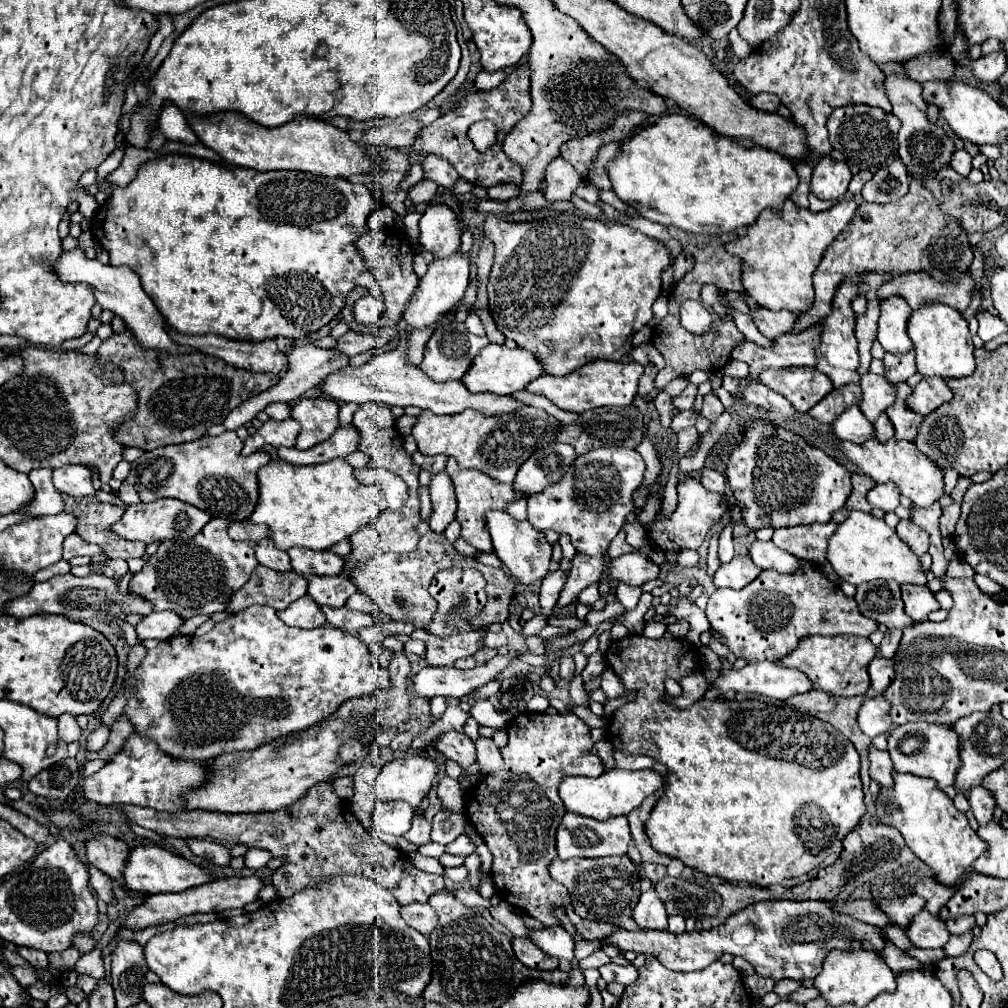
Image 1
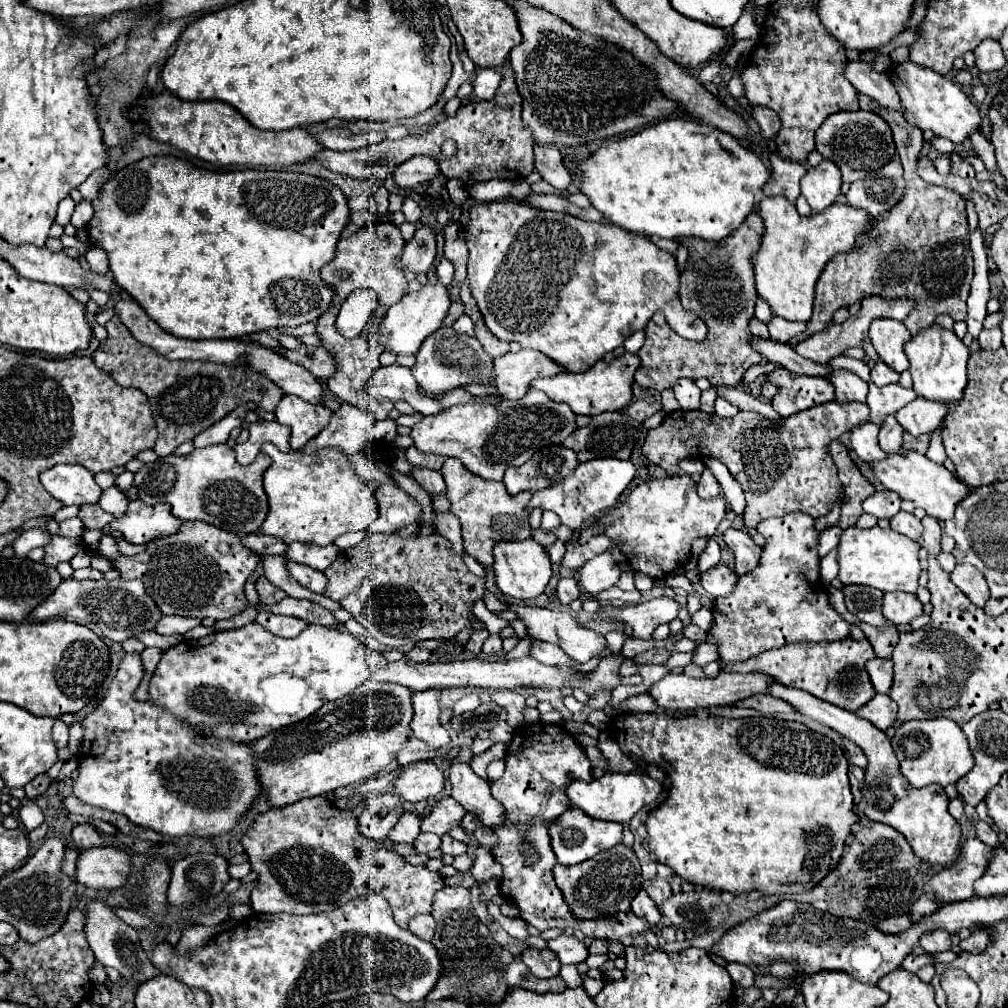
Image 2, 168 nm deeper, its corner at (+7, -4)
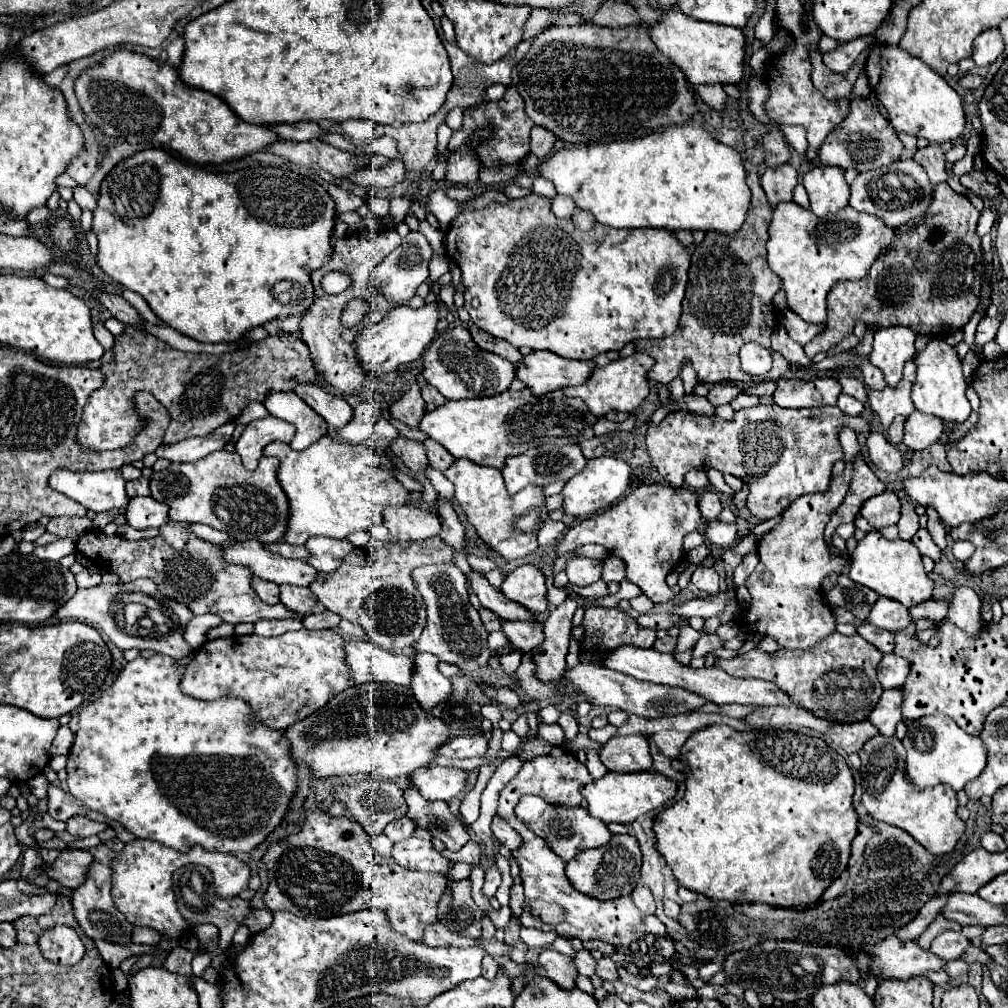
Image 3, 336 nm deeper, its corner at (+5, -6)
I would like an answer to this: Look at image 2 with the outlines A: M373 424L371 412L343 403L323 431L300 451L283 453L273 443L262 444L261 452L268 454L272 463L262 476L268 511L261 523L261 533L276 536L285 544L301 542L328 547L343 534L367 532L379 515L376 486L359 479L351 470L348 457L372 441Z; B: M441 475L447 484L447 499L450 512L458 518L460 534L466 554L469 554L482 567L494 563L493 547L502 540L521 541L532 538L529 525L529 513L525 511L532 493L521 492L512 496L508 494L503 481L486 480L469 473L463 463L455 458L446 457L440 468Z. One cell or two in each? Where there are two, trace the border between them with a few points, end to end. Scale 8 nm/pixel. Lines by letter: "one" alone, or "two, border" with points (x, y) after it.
A: two, border (300, 452), (316, 454), (324, 448), (337, 448), (347, 457)
B: one

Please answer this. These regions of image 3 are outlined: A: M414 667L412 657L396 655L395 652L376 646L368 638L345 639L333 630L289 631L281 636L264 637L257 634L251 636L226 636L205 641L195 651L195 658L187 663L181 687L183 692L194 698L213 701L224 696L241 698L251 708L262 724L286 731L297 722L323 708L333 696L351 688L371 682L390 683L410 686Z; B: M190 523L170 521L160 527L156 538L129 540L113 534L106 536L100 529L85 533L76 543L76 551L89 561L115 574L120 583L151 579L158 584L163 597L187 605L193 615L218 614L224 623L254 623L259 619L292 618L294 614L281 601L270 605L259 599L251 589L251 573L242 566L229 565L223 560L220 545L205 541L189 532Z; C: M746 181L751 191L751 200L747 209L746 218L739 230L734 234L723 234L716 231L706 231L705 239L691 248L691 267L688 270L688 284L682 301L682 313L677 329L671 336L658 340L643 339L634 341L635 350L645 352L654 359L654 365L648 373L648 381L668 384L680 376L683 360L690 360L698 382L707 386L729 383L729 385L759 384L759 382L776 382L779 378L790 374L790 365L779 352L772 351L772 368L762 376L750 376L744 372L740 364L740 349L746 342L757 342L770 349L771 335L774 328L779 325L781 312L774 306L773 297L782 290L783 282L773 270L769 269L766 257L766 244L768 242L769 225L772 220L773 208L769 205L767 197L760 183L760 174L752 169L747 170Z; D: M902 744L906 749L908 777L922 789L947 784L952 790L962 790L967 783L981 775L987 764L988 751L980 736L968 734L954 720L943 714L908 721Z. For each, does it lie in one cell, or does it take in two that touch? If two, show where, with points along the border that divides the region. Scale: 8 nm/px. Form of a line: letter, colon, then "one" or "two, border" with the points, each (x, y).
A: two, border (346, 639), (342, 645), (343, 657), (345, 659), (348, 679), (352, 684)
B: one
C: one
D: one

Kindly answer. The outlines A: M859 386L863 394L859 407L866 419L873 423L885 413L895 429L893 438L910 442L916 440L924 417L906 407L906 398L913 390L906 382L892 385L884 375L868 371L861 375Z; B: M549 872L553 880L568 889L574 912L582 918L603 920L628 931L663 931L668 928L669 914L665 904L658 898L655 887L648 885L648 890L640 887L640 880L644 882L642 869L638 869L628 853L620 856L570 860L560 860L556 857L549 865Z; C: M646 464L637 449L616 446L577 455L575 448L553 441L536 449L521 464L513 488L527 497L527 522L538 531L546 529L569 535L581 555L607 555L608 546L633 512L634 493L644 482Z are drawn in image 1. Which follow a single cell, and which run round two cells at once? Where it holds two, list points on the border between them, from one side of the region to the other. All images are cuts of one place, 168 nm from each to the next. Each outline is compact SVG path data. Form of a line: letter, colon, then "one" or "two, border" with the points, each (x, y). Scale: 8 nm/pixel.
A: two, border (896, 385), (894, 400), (885, 410), (885, 413)
B: two, border (642, 888), (636, 905), (632, 909), (632, 918), (639, 928)
C: two, border (577, 455), (567, 471), (556, 483), (551, 483), (541, 491), (526, 495)

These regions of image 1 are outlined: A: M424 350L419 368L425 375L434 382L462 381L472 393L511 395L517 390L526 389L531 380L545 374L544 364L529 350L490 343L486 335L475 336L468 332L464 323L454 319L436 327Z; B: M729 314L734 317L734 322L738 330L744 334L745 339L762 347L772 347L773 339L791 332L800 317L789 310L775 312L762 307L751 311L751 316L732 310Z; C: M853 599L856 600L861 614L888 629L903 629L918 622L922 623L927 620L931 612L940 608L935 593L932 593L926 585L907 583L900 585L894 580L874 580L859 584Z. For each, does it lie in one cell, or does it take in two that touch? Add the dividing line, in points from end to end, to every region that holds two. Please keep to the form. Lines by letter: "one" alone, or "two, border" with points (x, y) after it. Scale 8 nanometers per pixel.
A: two, border (491, 343), (488, 343), (473, 358), (471, 366), (461, 377), (461, 380)
B: two, border (751, 316), (755, 326), (764, 335), (772, 339)
C: two, border (901, 585), (899, 589), (903, 611), (914, 623)

